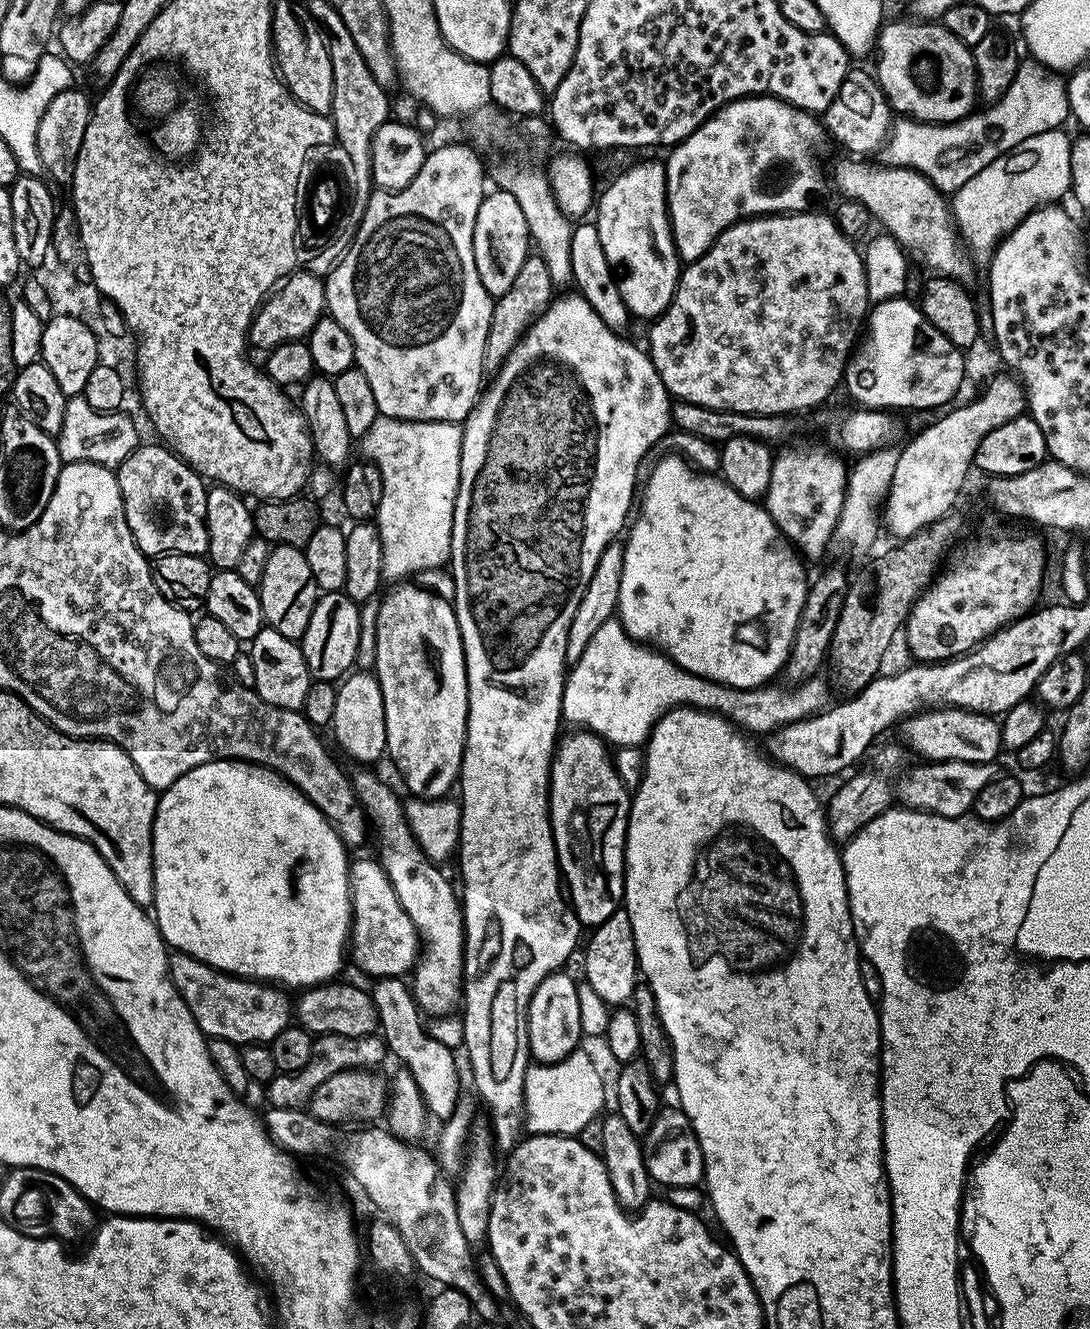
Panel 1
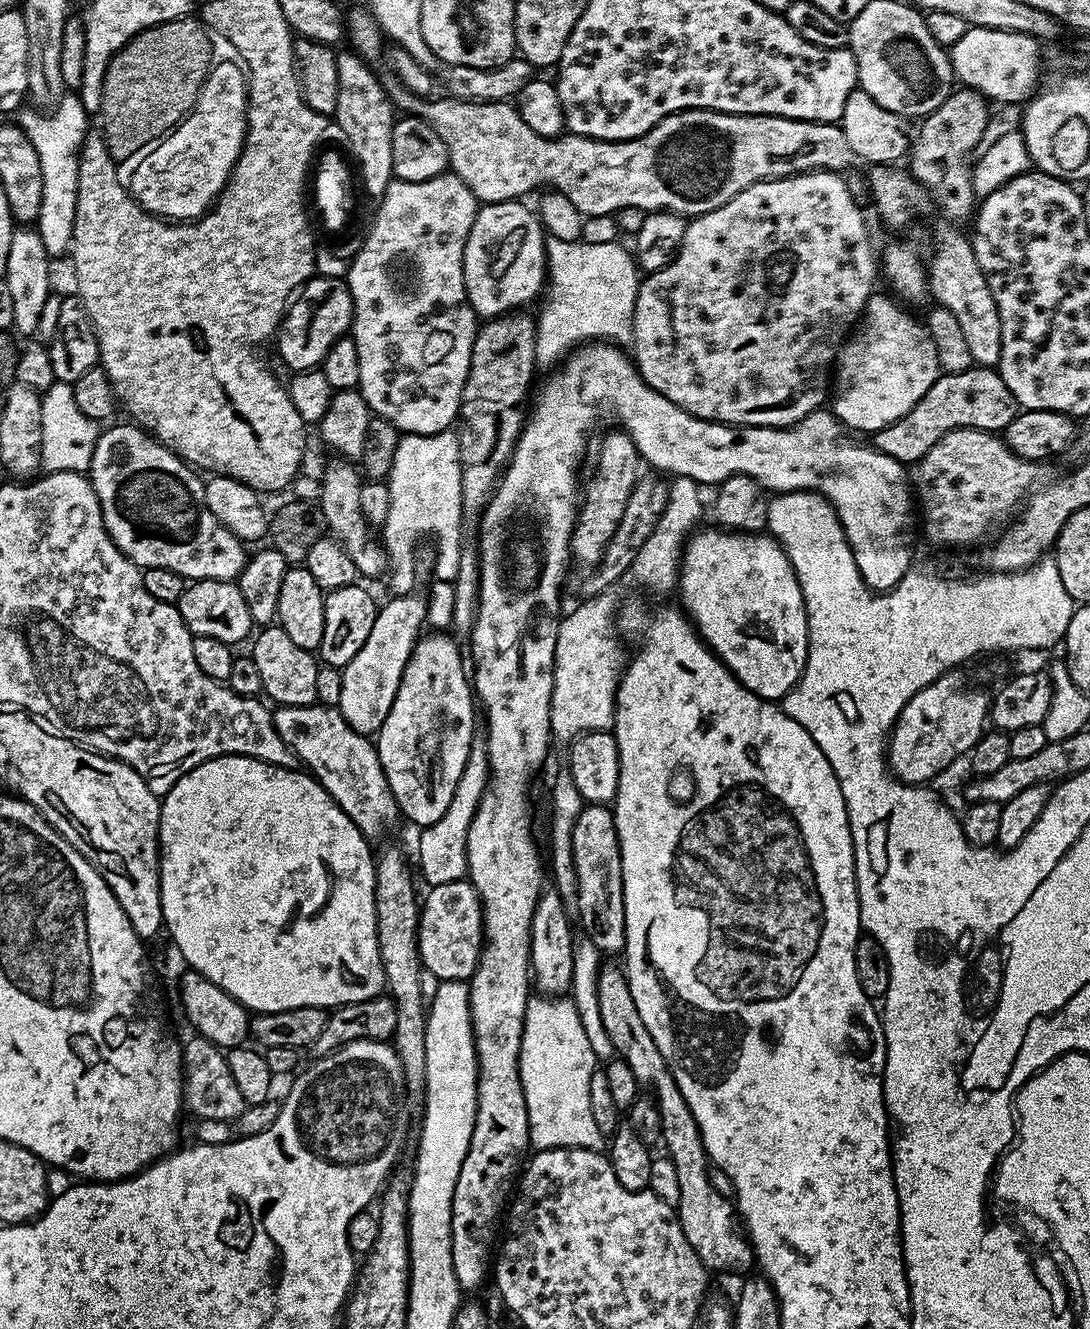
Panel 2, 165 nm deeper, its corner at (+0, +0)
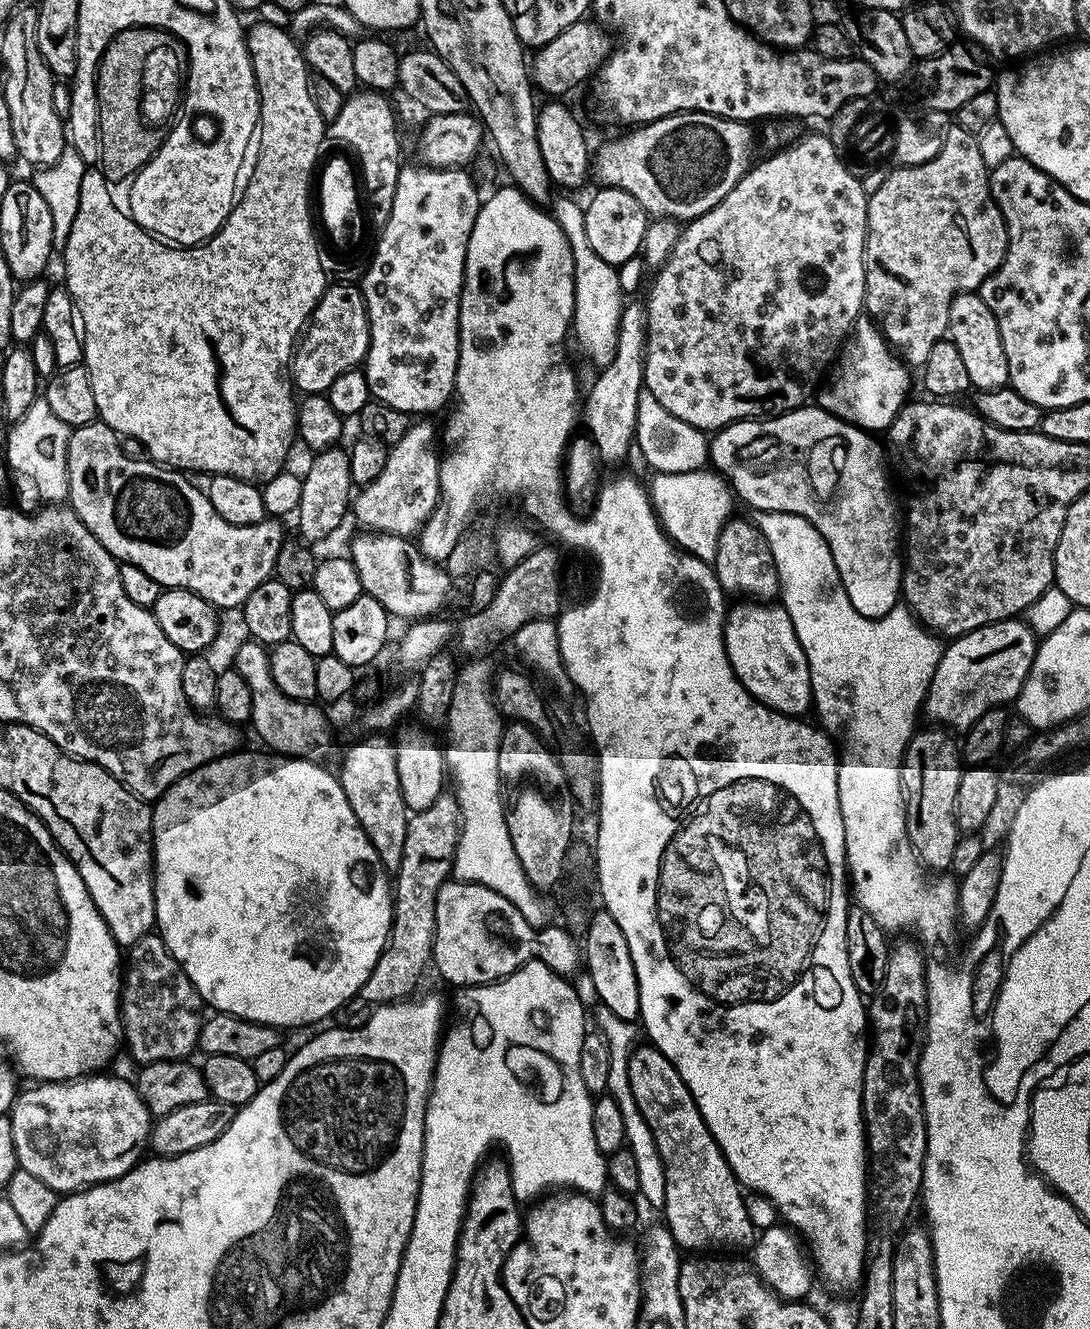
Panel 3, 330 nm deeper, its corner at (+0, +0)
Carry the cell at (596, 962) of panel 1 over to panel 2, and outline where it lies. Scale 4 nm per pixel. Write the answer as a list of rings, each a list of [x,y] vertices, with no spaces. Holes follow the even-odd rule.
[[[608,963],[601,967],[598,974],[598,1014],[602,1014],[602,1026],[610,1038],[613,1053],[624,1060],[630,1070],[634,1070],[634,1078],[641,1089],[647,1090],[658,1106],[660,1140],[668,1147],[667,1159],[674,1162],[674,1170],[678,1172],[678,1202],[674,1207],[686,1242],[694,1246],[698,1258],[713,1273],[733,1272],[740,1277],[751,1273],[754,1268],[752,1245],[738,1227],[733,1201],[729,1197],[727,1200],[708,1177],[710,1161],[698,1122],[694,1122],[694,1114],[690,1114],[690,1106],[686,1106],[686,1098],[682,1098],[682,1090],[678,1090],[678,1082],[672,1077],[666,1058],[662,1058],[662,1050],[654,1046],[654,1038],[650,1038],[650,1030],[646,1030],[646,1022],[642,1022],[642,1014],[638,1014],[638,1006],[634,1006],[623,967],[615,968]]]

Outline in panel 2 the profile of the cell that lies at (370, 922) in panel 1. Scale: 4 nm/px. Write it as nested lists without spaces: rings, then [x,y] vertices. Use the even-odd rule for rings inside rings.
[[[467,879],[434,885],[427,889],[428,897],[423,897],[420,910],[420,933],[416,942],[420,947],[420,962],[423,971],[429,977],[436,976],[437,981],[471,981],[474,970],[480,961],[480,950],[484,947],[484,910],[480,907],[480,896],[476,888]]]

